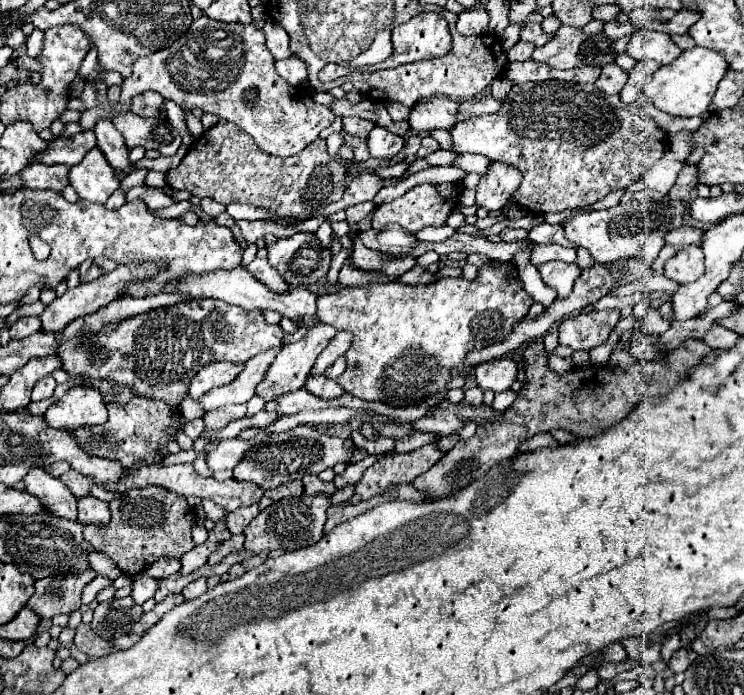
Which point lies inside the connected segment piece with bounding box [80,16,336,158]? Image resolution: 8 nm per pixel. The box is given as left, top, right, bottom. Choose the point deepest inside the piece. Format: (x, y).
(225, 69)

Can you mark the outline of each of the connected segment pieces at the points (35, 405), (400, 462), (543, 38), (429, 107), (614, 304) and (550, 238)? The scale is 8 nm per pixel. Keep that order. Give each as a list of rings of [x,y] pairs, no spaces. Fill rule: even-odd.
[[[51,397],[45,400],[41,400],[38,402],[31,402],[27,409],[28,412],[32,415],[44,415],[44,413],[46,412],[46,410],[52,405],[54,404],[54,402],[56,402],[57,398]]]
[[[436,442],[424,444],[418,450],[412,450],[408,454],[394,454],[394,456],[382,456],[378,462],[374,462],[370,468],[366,468],[362,480],[354,486],[354,494],[348,500],[348,504],[358,504],[362,500],[368,500],[390,484],[406,484],[412,482],[416,476],[432,468],[444,452],[438,450]]]
[[[526,24],[522,30],[522,38],[534,46],[544,46],[554,38],[554,34],[544,34],[540,24]]]
[[[428,98],[412,106],[408,124],[412,130],[436,130],[452,128],[456,122],[456,102],[448,98]]]
[[[604,296],[600,298],[596,304],[594,304],[594,310],[604,310],[604,308],[622,308],[622,306],[632,306],[632,298],[630,296],[624,296],[624,298],[618,298],[618,296]]]
[[[542,222],[542,224],[534,226],[534,228],[528,232],[528,240],[538,242],[538,244],[556,242],[556,244],[562,244],[562,246],[576,246],[576,244],[572,244],[570,240],[566,240],[566,236],[564,236],[564,226],[562,226],[562,224],[548,224],[548,222]]]

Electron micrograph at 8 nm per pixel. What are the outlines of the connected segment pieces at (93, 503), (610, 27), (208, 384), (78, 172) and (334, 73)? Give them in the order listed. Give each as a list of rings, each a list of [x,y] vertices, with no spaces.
[[[80,496],[78,498],[78,522],[82,524],[92,524],[92,522],[102,522],[104,526],[110,520],[108,504],[94,498],[94,496]]]
[[[618,22],[606,23],[603,28],[603,33],[607,38],[613,42],[624,37],[631,35],[634,32],[634,27],[630,22],[620,24]]]
[[[214,362],[204,366],[190,384],[190,396],[194,400],[198,400],[200,396],[204,396],[206,392],[210,392],[212,388],[218,386],[226,386],[230,384],[240,372],[242,372],[244,364],[232,364],[232,362]]]
[[[92,148],[80,164],[70,170],[70,184],[82,200],[104,204],[110,194],[120,186],[114,168],[106,164],[100,148]]]
[[[329,63],[319,72],[319,79],[322,83],[327,83],[352,72],[352,70],[353,68]]]

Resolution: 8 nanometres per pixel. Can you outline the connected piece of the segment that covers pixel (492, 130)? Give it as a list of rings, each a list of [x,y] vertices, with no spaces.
[[[560,80],[514,84],[498,112],[468,118],[450,132],[454,152],[482,154],[520,168],[524,178],[512,198],[534,214],[588,206],[612,190],[624,190],[662,158],[668,144],[666,132],[662,136],[644,108],[624,104],[618,94],[608,96],[594,84]]]

